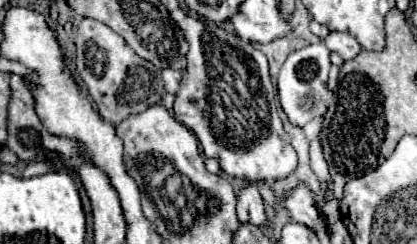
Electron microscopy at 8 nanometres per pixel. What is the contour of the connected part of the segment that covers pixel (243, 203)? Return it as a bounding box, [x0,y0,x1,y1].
[237,183,267,227]

